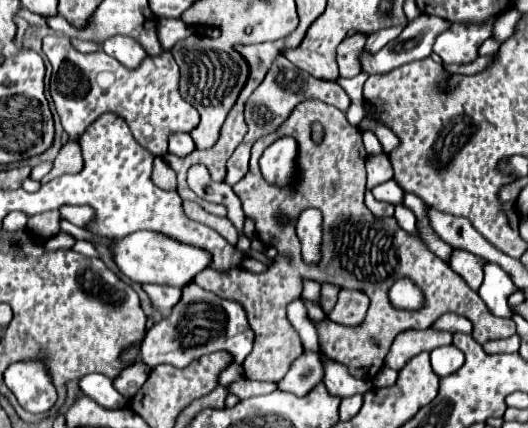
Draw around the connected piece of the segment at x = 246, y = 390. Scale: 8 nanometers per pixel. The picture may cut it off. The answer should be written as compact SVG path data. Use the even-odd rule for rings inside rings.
M241 379L243 381L243 391L239 391L239 397L251 397L251 395L265 395L277 389L275 383L261 383L261 381L249 381L249 379Z

